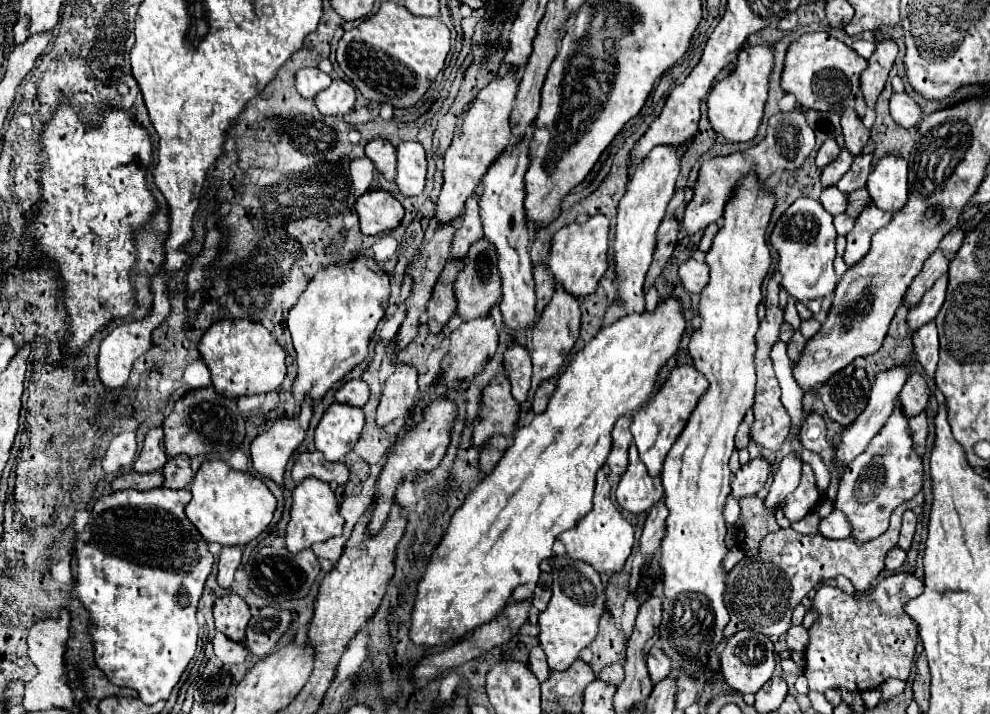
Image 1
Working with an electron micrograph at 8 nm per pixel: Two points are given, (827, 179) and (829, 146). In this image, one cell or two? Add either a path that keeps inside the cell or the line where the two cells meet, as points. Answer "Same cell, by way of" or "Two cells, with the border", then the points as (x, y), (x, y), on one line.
Two cells, with the border (823, 169), (838, 158), (841, 150)

